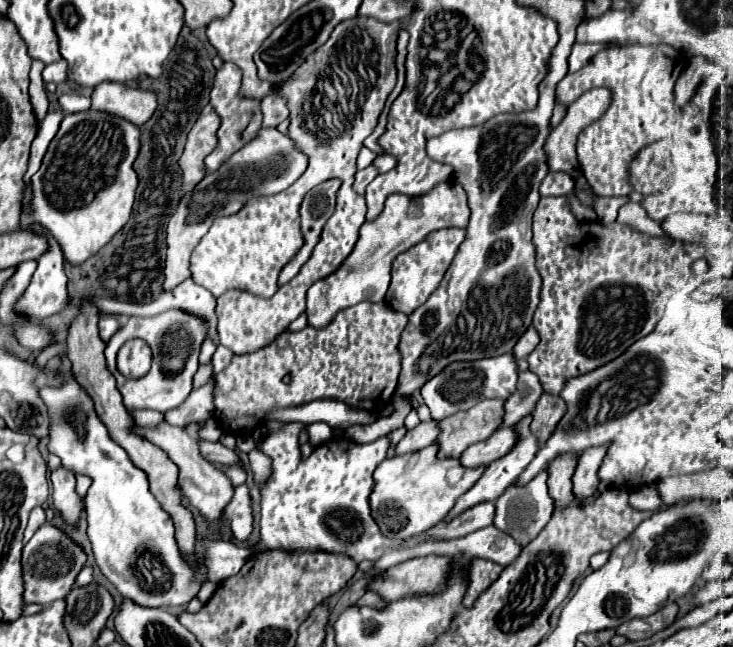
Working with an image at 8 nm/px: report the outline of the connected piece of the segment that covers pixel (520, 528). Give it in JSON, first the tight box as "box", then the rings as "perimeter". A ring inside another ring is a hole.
{"box":[495,473,553,547],"perimeter":[[[539,473],[539,477],[527,483],[527,487],[507,487],[505,493],[495,501],[495,507],[497,507],[495,527],[501,529],[503,533],[509,533],[521,547],[533,541],[553,515],[553,501],[547,495],[545,481],[547,481],[547,473]]]}

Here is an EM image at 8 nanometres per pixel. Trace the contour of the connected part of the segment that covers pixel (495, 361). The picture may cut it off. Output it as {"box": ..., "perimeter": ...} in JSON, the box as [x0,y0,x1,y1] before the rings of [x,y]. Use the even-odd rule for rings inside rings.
{"box":[421,353,519,421],"perimeter":[[[505,353],[491,359],[479,359],[479,361],[463,361],[449,365],[449,369],[443,369],[443,373],[435,375],[427,385],[423,385],[421,395],[425,405],[431,409],[431,415],[435,421],[441,421],[445,417],[455,415],[457,411],[471,409],[479,401],[485,399],[507,399],[517,385],[519,379],[519,367],[517,357],[513,353]]]}

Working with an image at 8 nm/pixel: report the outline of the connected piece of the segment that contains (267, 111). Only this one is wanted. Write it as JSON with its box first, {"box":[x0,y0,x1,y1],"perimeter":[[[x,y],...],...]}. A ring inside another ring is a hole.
{"box":[261,95,287,129],"perimeter":[[[269,95],[261,101],[261,111],[263,111],[263,125],[265,129],[269,127],[277,127],[281,121],[287,119],[287,107],[285,107],[285,101],[281,97],[275,97],[275,95]]]}

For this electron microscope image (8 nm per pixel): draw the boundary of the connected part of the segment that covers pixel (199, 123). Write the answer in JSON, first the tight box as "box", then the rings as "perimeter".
{"box":[177,105,219,183],"perimeter":[[[207,105],[199,113],[193,129],[189,131],[183,155],[177,161],[183,173],[183,183],[203,179],[203,157],[211,153],[211,149],[215,149],[217,129],[219,129],[219,115],[213,111],[211,105]]]}

